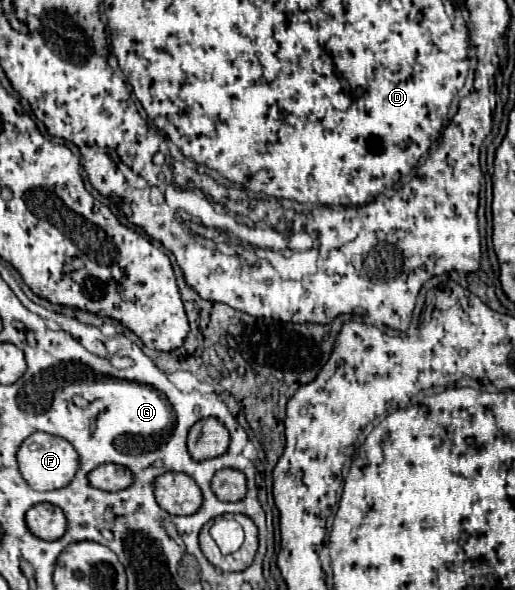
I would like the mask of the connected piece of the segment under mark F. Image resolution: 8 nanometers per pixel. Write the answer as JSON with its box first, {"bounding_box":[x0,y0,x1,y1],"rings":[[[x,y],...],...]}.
{"bounding_box":[17,432,79,490],"rings":[[[35,432],[27,436],[17,450],[17,462],[19,462],[21,476],[33,490],[57,490],[67,486],[73,480],[73,474],[77,472],[79,466],[75,448],[65,438],[47,432]]]}

